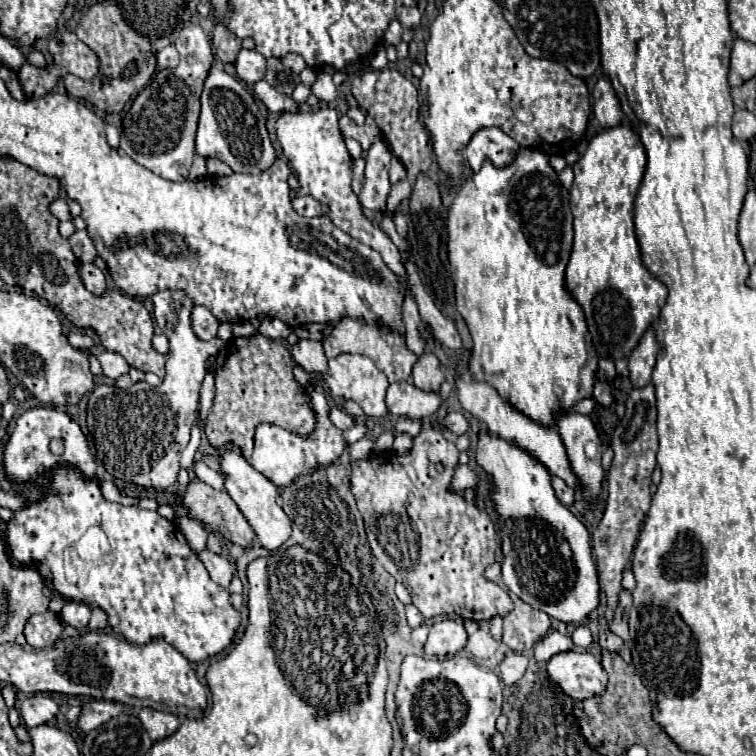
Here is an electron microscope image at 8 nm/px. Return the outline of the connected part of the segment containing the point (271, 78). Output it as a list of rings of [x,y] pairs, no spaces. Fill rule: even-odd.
[[[269,58],[269,60],[267,60],[265,80],[267,80],[273,88],[277,88],[279,92],[283,92],[283,94],[287,94],[287,96],[291,96],[291,92],[293,92],[295,86],[299,84],[299,76],[297,76],[293,70],[285,68],[285,64],[281,64],[279,58]]]

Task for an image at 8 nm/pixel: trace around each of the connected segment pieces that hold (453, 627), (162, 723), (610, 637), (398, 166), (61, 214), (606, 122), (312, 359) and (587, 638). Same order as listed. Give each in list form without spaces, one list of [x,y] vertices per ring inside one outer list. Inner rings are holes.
[[[441,620],[431,626],[425,642],[427,656],[453,656],[467,644],[467,632],[461,620]]]
[[[143,708],[139,712],[139,718],[153,742],[167,738],[169,734],[173,734],[179,728],[179,716],[165,714],[165,712],[159,712],[153,708]]]
[[[603,632],[601,636],[599,636],[599,644],[601,644],[601,648],[605,648],[605,650],[609,650],[609,652],[621,652],[623,650],[623,640],[619,638],[619,636],[615,636],[613,632]]]
[[[392,157],[389,168],[389,179],[391,184],[397,183],[399,180],[406,178],[406,170],[401,162],[396,158]]]
[[[55,200],[51,206],[49,206],[49,210],[53,212],[53,216],[57,216],[59,220],[71,220],[71,216],[69,216],[69,206],[67,206],[67,202],[65,200]]]
[[[601,76],[593,88],[593,112],[603,128],[617,126],[623,120],[621,104],[619,104],[617,94],[613,92],[613,86],[609,84],[607,76]]]
[[[301,340],[291,348],[293,360],[305,368],[311,374],[321,374],[323,378],[327,376],[327,358],[325,356],[321,342],[317,340]]]
[[[577,626],[577,628],[573,630],[571,638],[573,638],[573,642],[575,642],[579,648],[587,648],[587,646],[591,644],[591,632],[589,632],[589,628],[585,628],[585,626]]]

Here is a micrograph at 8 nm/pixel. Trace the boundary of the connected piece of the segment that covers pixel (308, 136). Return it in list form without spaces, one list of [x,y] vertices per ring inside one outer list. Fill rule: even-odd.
[[[319,108],[315,112],[285,112],[279,116],[279,120],[275,122],[275,132],[277,132],[277,140],[283,148],[285,158],[289,160],[289,166],[297,172],[297,180],[299,180],[299,192],[301,194],[309,194],[315,200],[323,202],[329,210],[331,210],[331,220],[337,228],[341,228],[343,232],[351,234],[355,240],[371,246],[373,250],[377,250],[385,264],[397,274],[397,276],[405,276],[405,266],[401,264],[401,254],[397,250],[397,246],[391,242],[391,238],[377,226],[371,224],[371,220],[367,220],[361,212],[361,204],[359,198],[353,194],[351,190],[351,164],[353,158],[349,154],[349,150],[345,152],[345,142],[339,130],[339,116],[333,108]]]

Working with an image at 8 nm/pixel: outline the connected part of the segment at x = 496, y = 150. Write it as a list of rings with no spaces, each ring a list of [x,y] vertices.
[[[481,128],[473,134],[469,144],[461,150],[465,166],[477,172],[485,158],[495,166],[507,166],[519,150],[519,144],[499,128]]]

